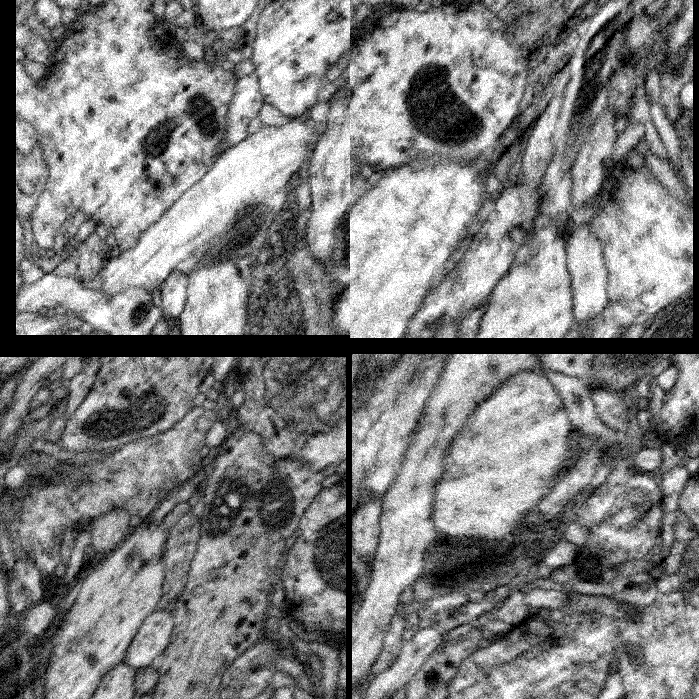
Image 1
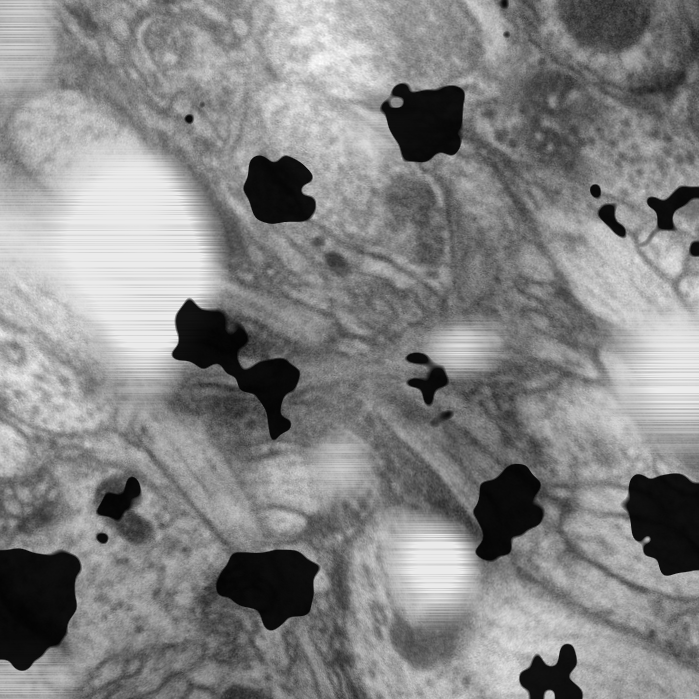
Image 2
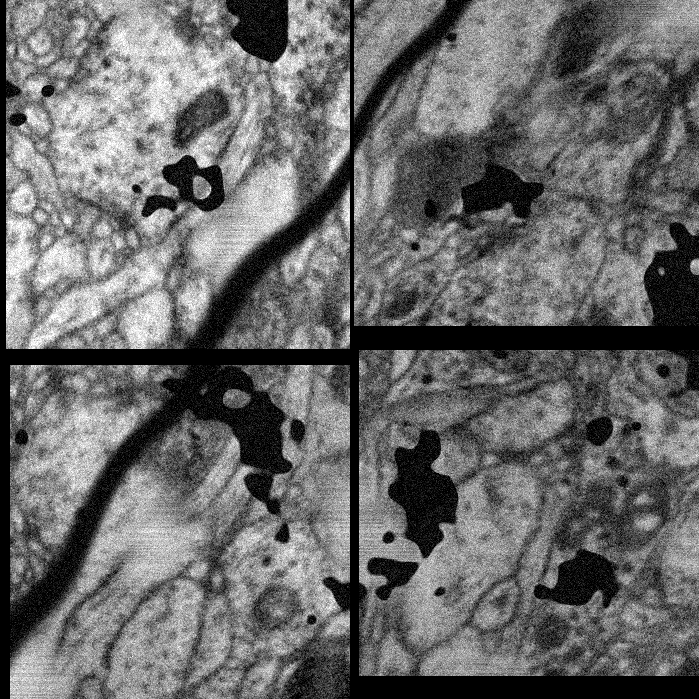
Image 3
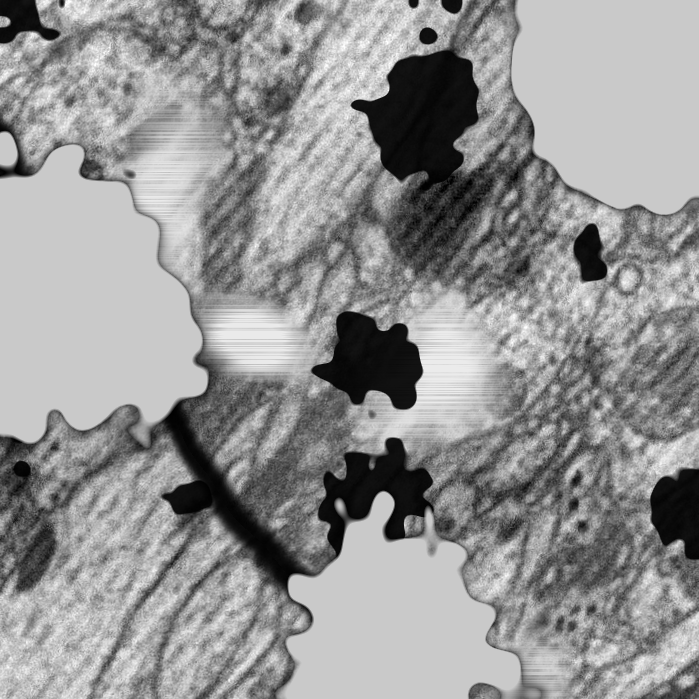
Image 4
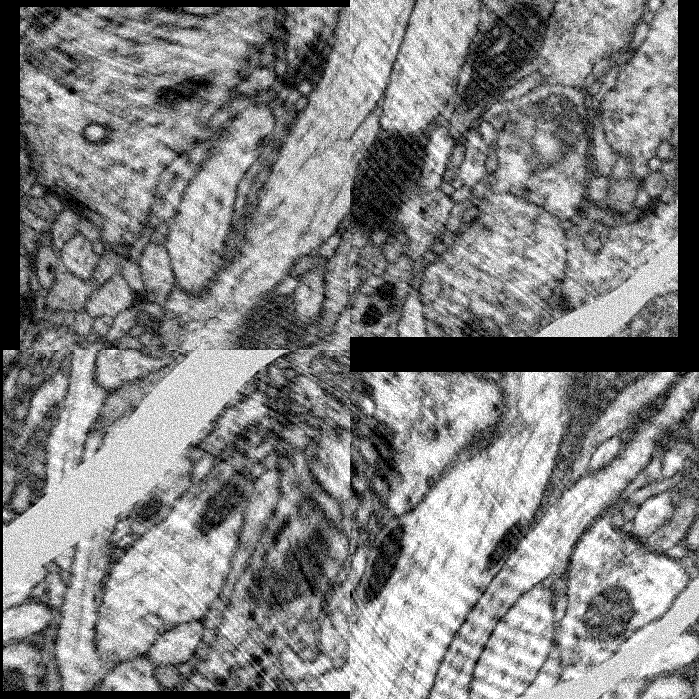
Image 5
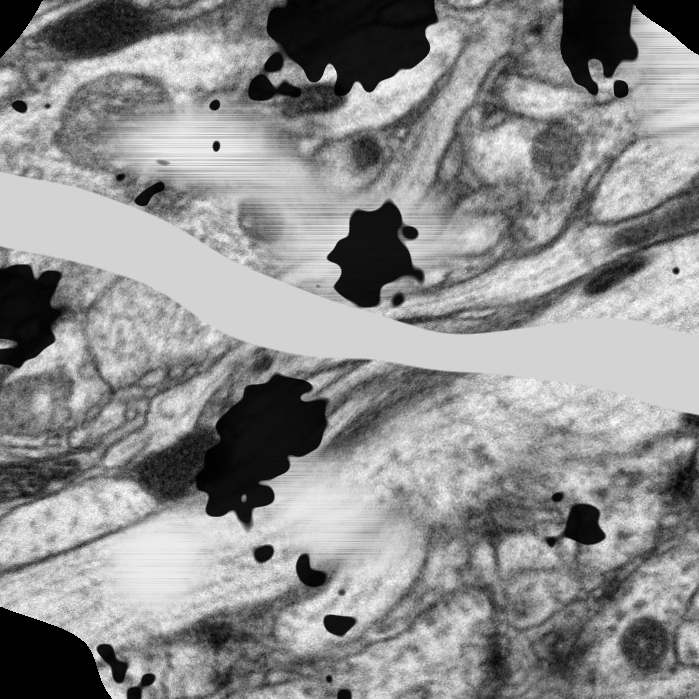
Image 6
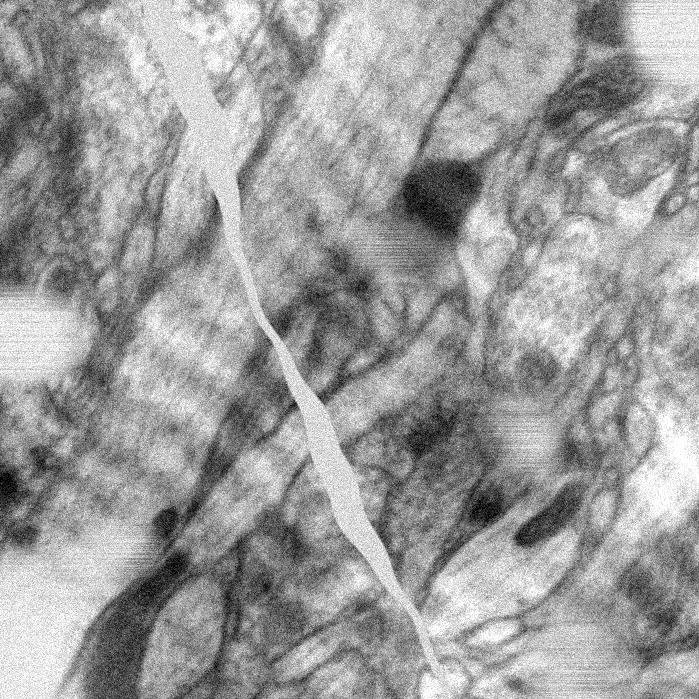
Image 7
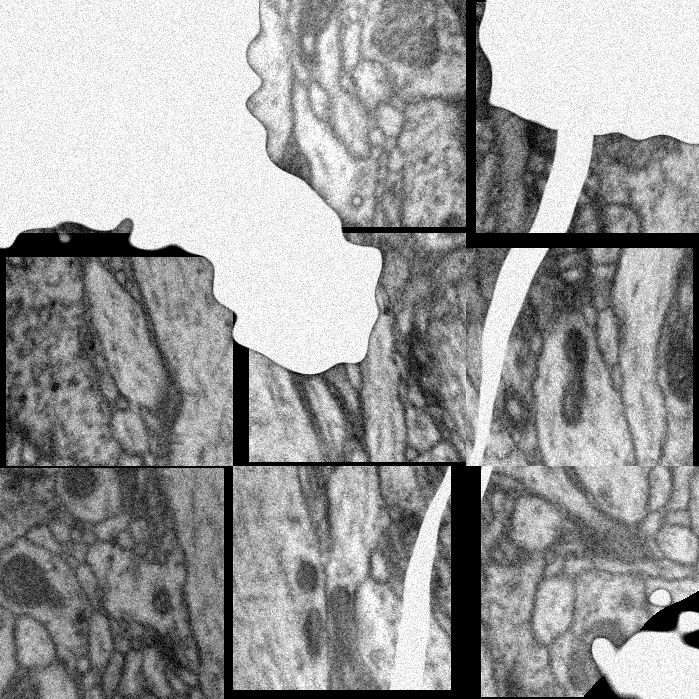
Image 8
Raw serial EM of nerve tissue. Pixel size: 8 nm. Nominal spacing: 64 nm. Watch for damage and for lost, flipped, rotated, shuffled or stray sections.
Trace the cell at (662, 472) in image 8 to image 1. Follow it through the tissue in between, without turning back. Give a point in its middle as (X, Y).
(154, 636)

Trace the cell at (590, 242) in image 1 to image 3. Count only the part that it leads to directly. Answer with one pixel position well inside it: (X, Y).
(213, 653)

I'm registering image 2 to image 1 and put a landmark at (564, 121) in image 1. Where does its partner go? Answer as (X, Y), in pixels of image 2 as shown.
(461, 467)

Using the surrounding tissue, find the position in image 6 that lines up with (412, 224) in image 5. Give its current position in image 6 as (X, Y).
(186, 411)

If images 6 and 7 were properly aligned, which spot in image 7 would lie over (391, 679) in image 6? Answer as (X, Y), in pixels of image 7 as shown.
(136, 136)

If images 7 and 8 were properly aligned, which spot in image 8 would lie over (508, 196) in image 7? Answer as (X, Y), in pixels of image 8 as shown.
(336, 142)

